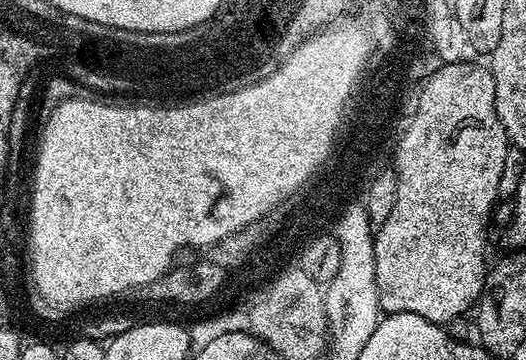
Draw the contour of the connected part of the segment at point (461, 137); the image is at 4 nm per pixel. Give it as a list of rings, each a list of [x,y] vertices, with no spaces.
[[[444,62],[443,67],[433,72],[422,84],[417,95],[415,107],[417,117],[415,127],[407,131],[407,139],[403,139],[403,147],[399,147],[399,188],[397,201],[393,201],[393,213],[389,213],[389,221],[375,231],[375,264],[377,265],[377,297],[380,312],[388,315],[397,313],[417,313],[417,317],[425,317],[425,321],[436,325],[446,325],[454,319],[464,318],[478,304],[479,294],[483,292],[483,282],[489,270],[487,259],[487,222],[493,219],[493,212],[500,202],[498,186],[501,173],[504,172],[505,159],[509,150],[507,134],[501,125],[501,117],[497,117],[495,104],[495,82],[490,70],[479,63]]]

